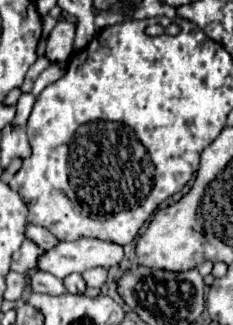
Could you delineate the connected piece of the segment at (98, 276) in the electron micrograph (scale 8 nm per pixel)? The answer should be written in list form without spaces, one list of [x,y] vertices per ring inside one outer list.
[[[90,268],[86,270],[82,276],[84,276],[84,282],[92,288],[100,288],[104,282],[106,282],[106,274],[108,270],[106,268]]]

